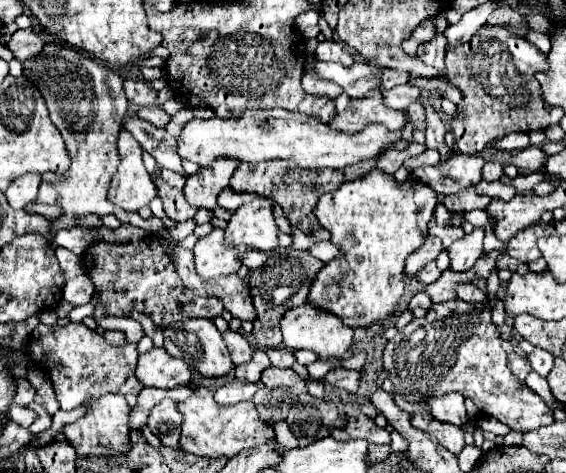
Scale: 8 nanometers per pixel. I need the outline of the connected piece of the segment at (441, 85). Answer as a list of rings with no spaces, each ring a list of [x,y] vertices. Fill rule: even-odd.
[[[411,78],[409,84],[411,86],[417,86],[417,88],[423,88],[423,90],[429,90],[433,96],[449,98],[455,104],[459,104],[463,100],[463,92],[455,84],[451,84],[449,80],[443,80],[443,78],[433,78],[433,80],[427,80],[427,78]]]

